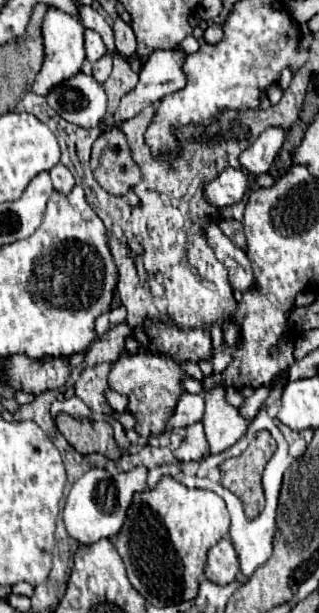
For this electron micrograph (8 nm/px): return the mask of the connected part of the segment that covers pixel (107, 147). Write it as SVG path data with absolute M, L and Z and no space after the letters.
M115 127L105 131L93 143L91 169L97 183L111 195L131 189L141 181L141 167L133 161L125 133Z

